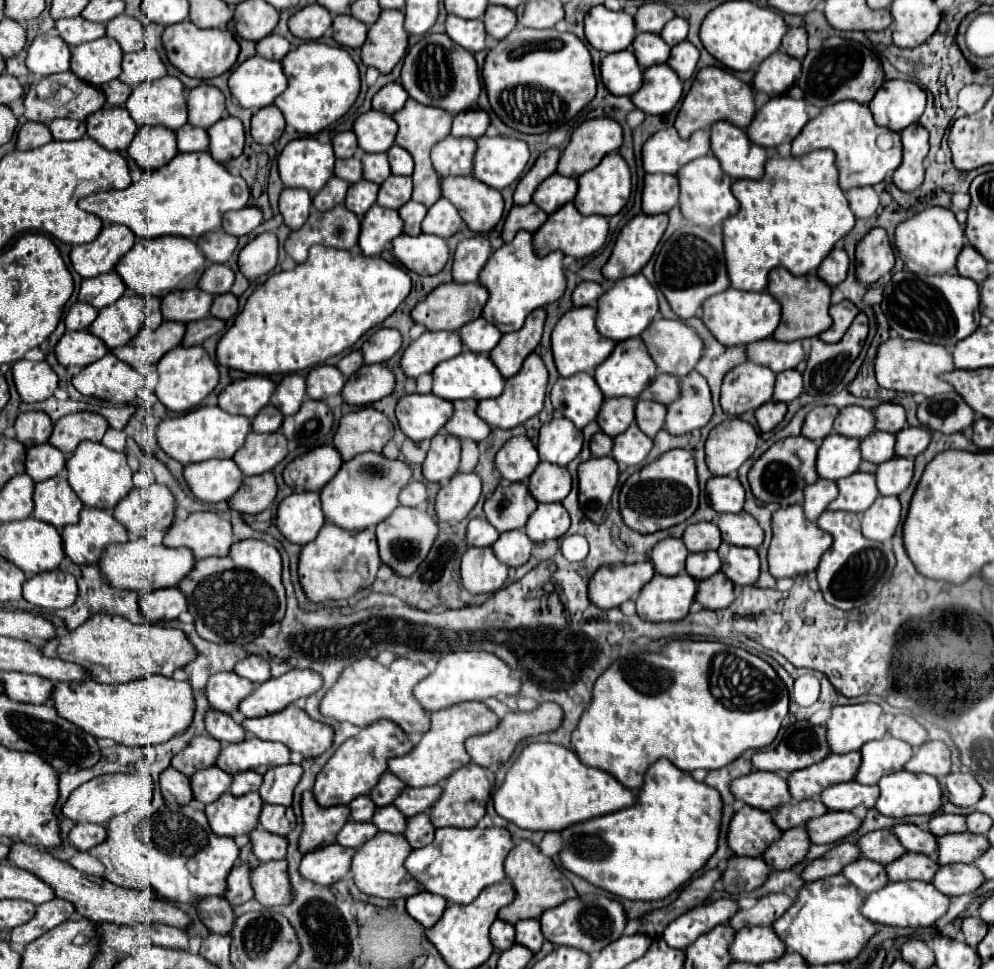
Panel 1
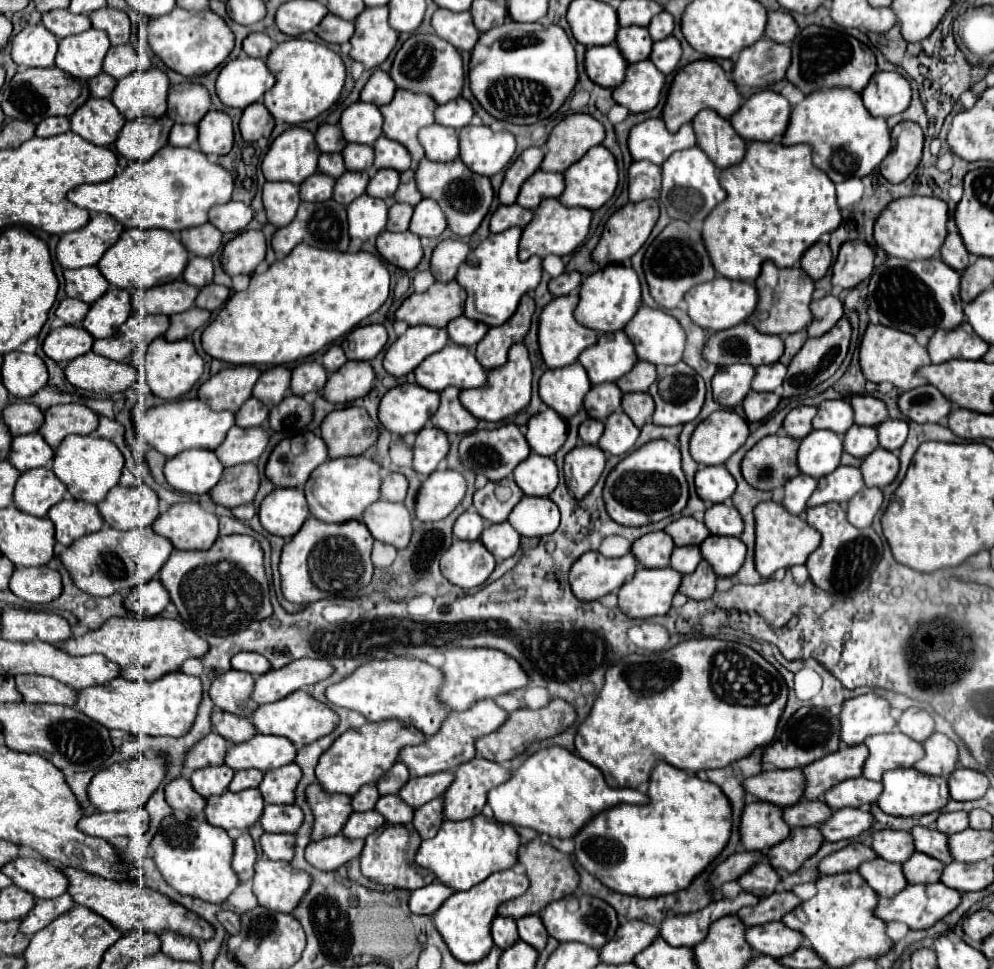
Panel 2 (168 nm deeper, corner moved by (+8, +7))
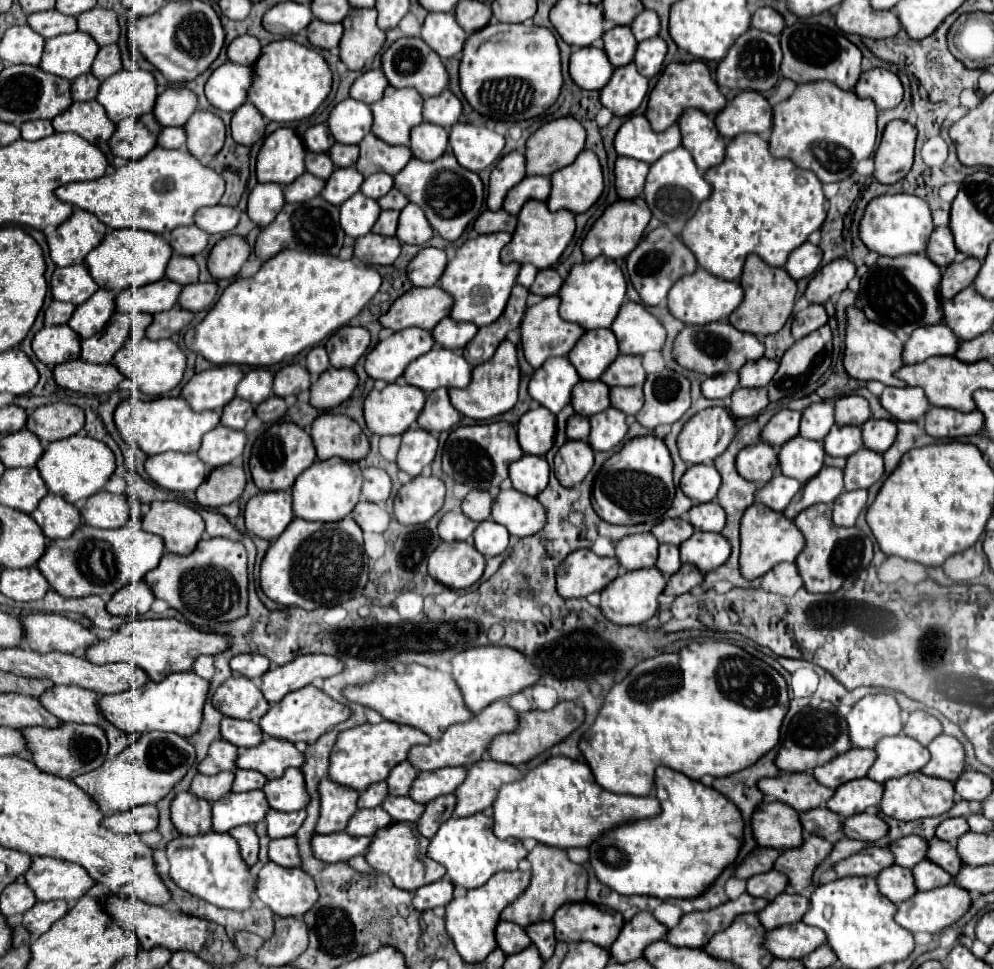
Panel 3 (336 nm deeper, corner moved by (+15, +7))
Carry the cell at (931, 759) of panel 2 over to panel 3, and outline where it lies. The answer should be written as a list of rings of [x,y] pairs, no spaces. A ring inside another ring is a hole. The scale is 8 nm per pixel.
[[[940,734],[928,744],[928,750],[932,758],[922,768],[924,774],[954,782],[964,772],[966,752],[964,752],[964,746],[956,738],[948,734]]]

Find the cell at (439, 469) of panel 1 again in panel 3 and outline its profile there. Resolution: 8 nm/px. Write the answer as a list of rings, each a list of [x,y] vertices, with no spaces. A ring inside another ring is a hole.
[[[410,428],[402,434],[402,444],[398,450],[398,468],[408,472],[410,476],[418,476],[424,466],[432,464],[438,450],[438,440],[422,430],[422,428]]]

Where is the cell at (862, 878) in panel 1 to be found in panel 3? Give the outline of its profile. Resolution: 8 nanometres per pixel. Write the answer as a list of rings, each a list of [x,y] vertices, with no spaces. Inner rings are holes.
[[[896,864],[878,874],[878,888],[894,904],[904,902],[910,898],[910,894],[918,892],[914,878],[912,878],[912,872],[908,868],[896,866]]]

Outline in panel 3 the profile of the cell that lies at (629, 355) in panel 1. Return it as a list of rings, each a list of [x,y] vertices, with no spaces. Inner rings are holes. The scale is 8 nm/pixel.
[[[586,330],[584,338],[570,350],[568,360],[576,366],[582,380],[598,380],[618,354],[612,330]]]

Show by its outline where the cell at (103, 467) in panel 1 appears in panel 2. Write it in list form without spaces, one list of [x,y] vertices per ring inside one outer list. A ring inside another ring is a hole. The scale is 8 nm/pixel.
[[[67,436],[55,450],[53,472],[67,486],[67,492],[73,498],[89,504],[99,504],[107,492],[119,484],[123,464],[123,454],[111,440],[99,436]]]

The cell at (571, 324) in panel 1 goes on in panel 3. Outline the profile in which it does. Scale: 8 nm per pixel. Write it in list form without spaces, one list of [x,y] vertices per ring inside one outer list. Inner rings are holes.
[[[548,296],[542,298],[538,304],[526,308],[524,320],[520,324],[520,342],[522,342],[524,358],[532,368],[540,368],[550,356],[566,356],[572,350],[572,346],[578,342],[578,338],[584,334],[582,326],[560,318],[558,306],[560,306],[560,298]]]

